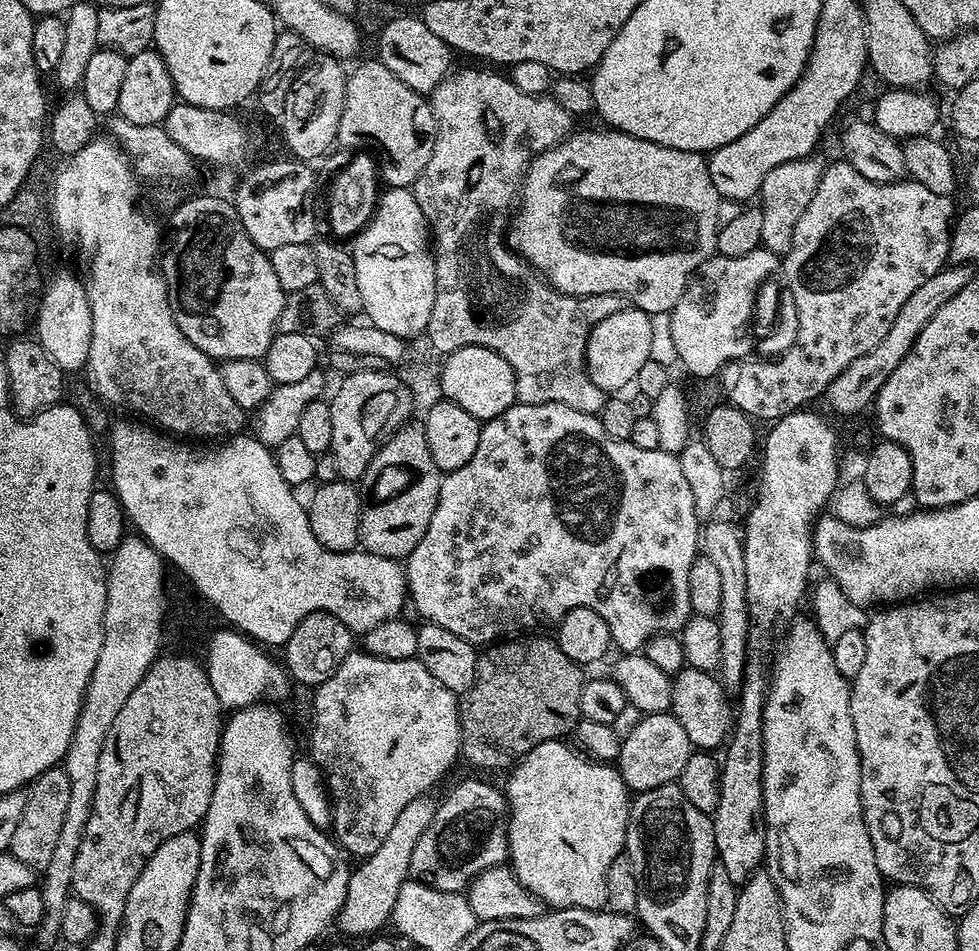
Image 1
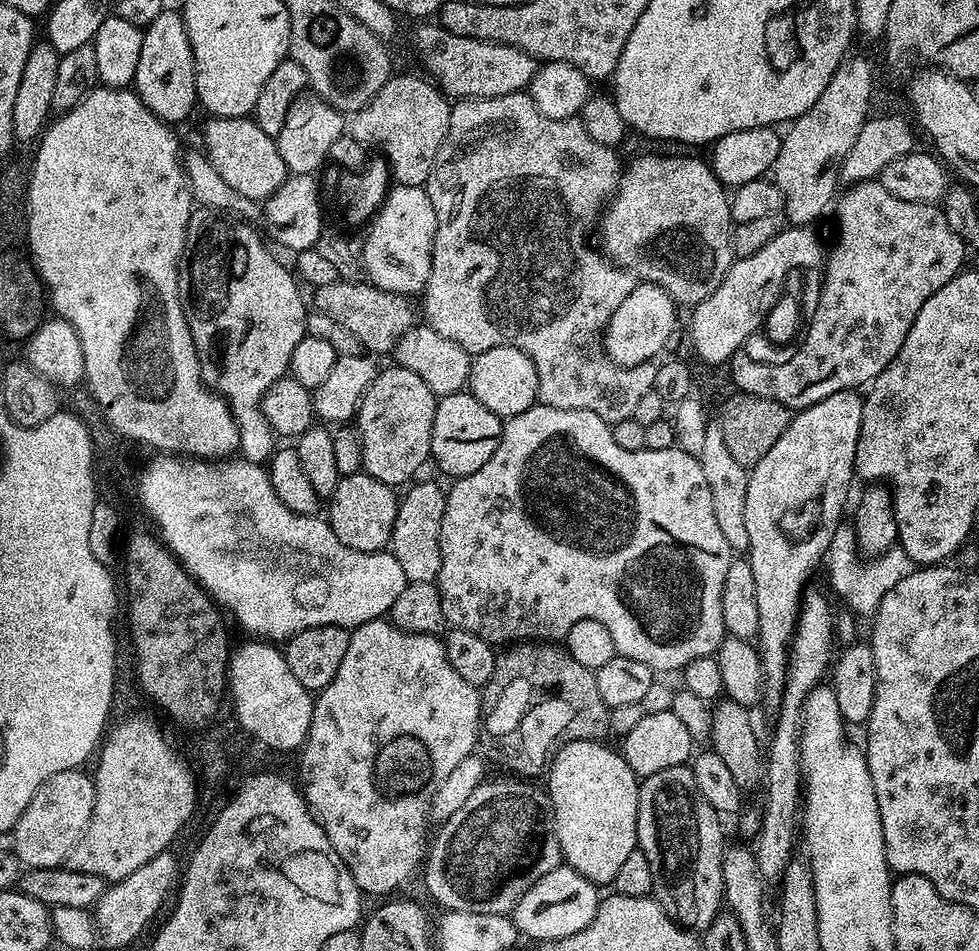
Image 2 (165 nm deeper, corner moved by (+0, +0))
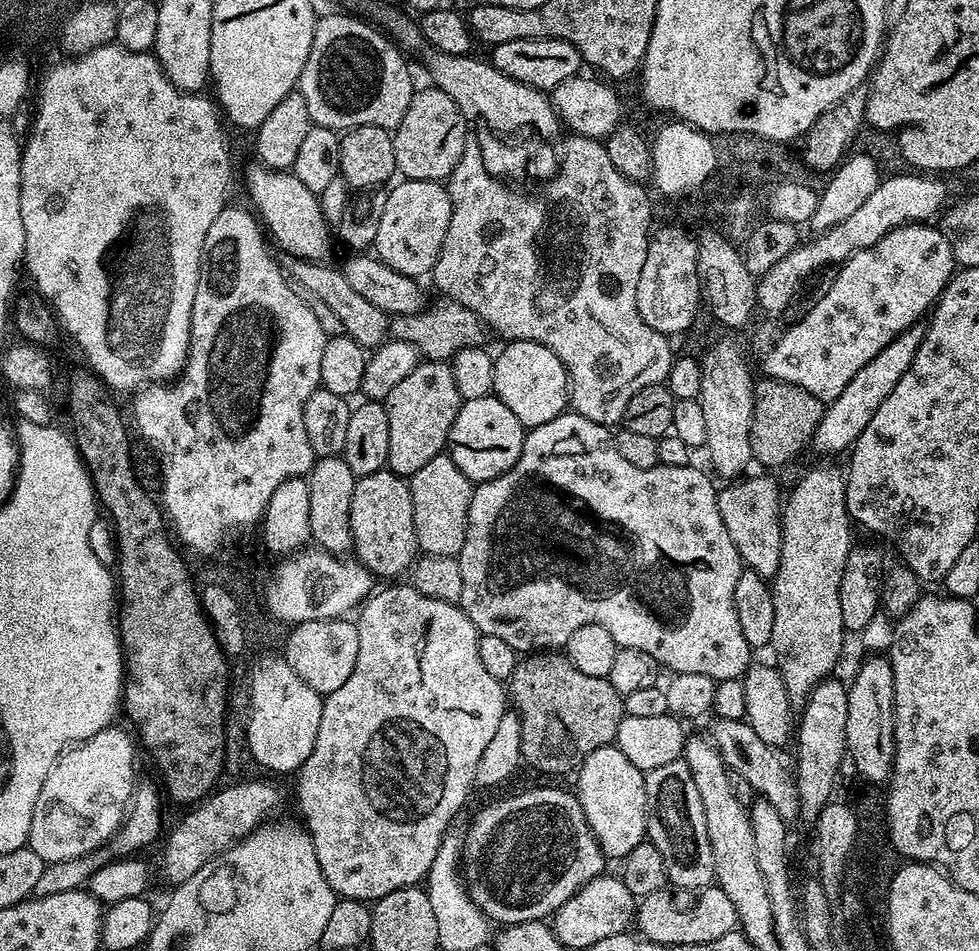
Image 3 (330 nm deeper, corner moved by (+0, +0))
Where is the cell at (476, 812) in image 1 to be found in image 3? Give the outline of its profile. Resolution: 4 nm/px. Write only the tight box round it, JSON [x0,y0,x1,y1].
[462,788,606,926]

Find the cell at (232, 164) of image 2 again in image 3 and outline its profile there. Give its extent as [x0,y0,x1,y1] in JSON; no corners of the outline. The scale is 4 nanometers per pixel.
[244,162,334,261]

